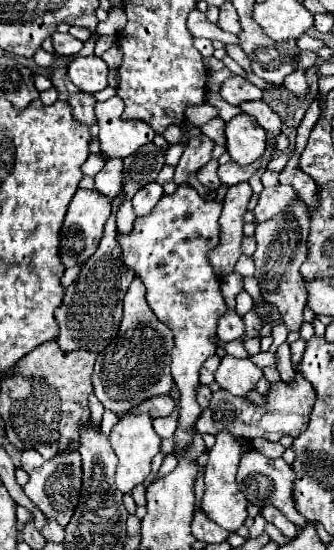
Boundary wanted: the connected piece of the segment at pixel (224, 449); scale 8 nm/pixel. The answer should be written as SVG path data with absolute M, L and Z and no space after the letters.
M224 430L224 432L216 434L216 444L208 452L208 464L206 464L206 472L204 472L206 492L202 498L202 510L206 514L210 514L212 522L218 522L218 526L222 526L228 532L236 532L248 518L248 510L246 510L248 500L238 490L236 472L238 472L238 462L242 458L242 454L252 452L252 450L256 450L256 448L248 440L240 440L240 438L232 436L228 430Z

